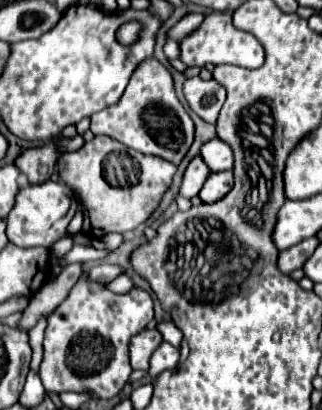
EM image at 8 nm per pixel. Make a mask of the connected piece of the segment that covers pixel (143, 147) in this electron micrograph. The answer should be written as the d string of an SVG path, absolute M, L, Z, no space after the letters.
M156 58L144 60L136 68L120 102L104 108L102 112L96 112L92 116L90 130L96 136L106 134L128 148L164 158L172 164L180 164L194 142L194 122L174 92L170 70L162 66Z

